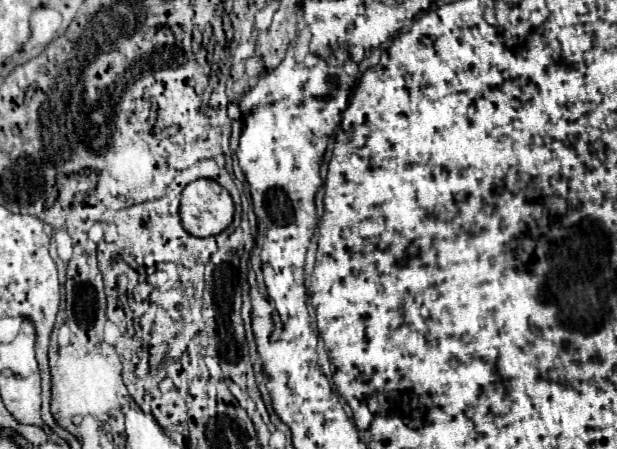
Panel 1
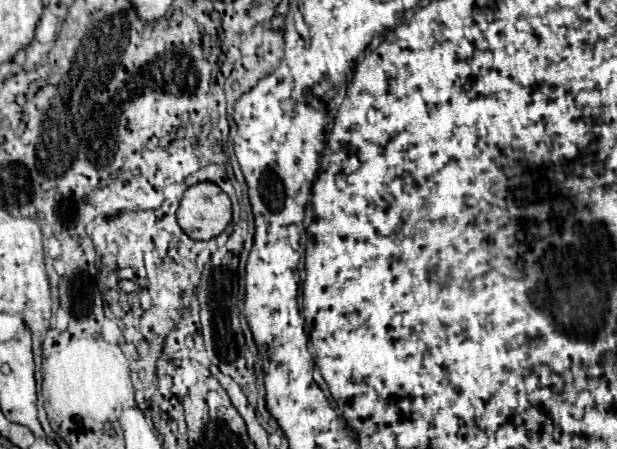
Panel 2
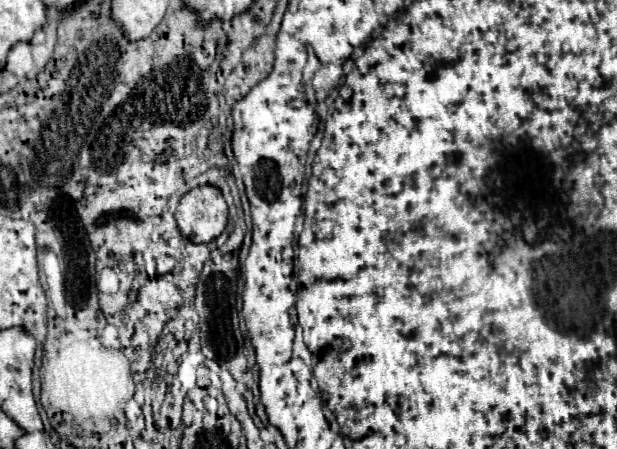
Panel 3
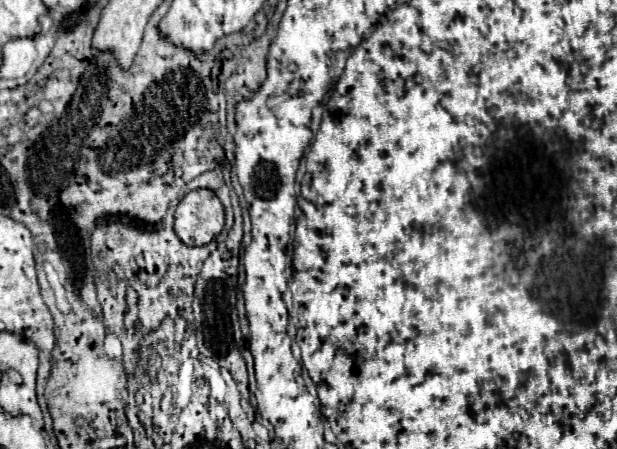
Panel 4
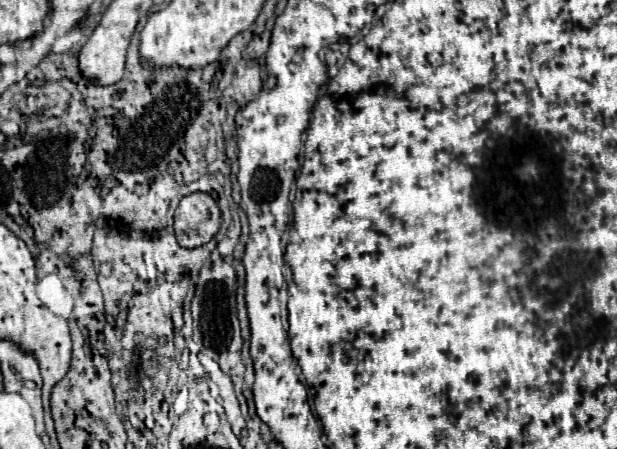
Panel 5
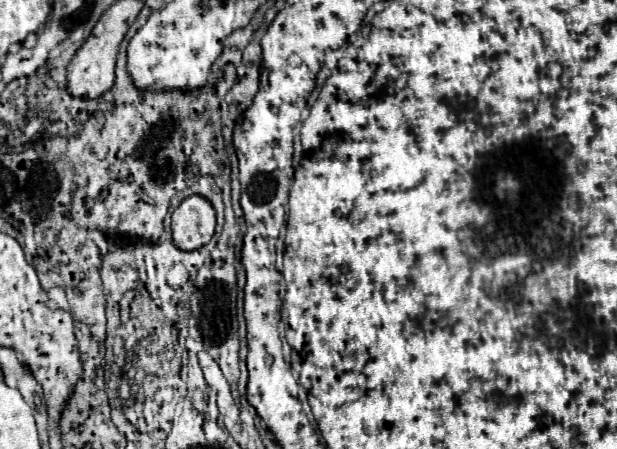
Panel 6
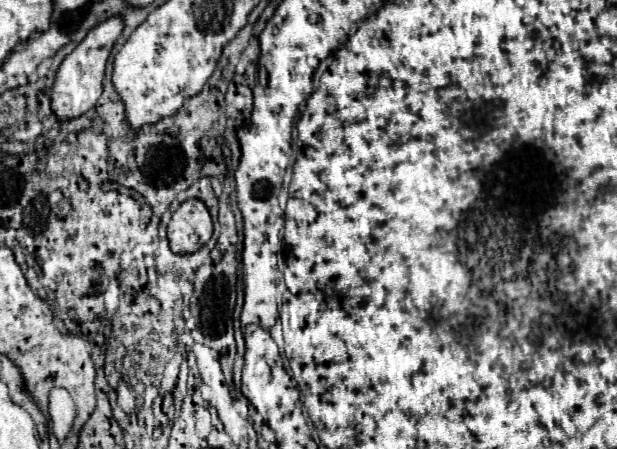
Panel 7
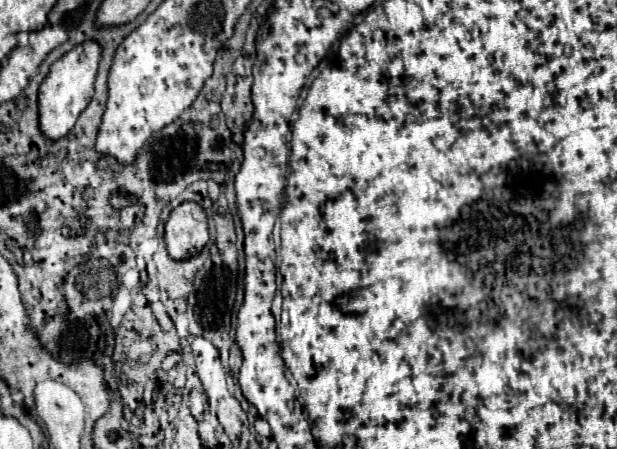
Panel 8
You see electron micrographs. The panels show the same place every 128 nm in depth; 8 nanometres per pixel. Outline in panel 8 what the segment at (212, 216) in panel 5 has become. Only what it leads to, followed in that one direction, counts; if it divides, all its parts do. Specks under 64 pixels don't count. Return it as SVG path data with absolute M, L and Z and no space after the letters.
M182 202L170 212L164 232L168 254L174 260L196 256L208 242L208 220L200 204Z

